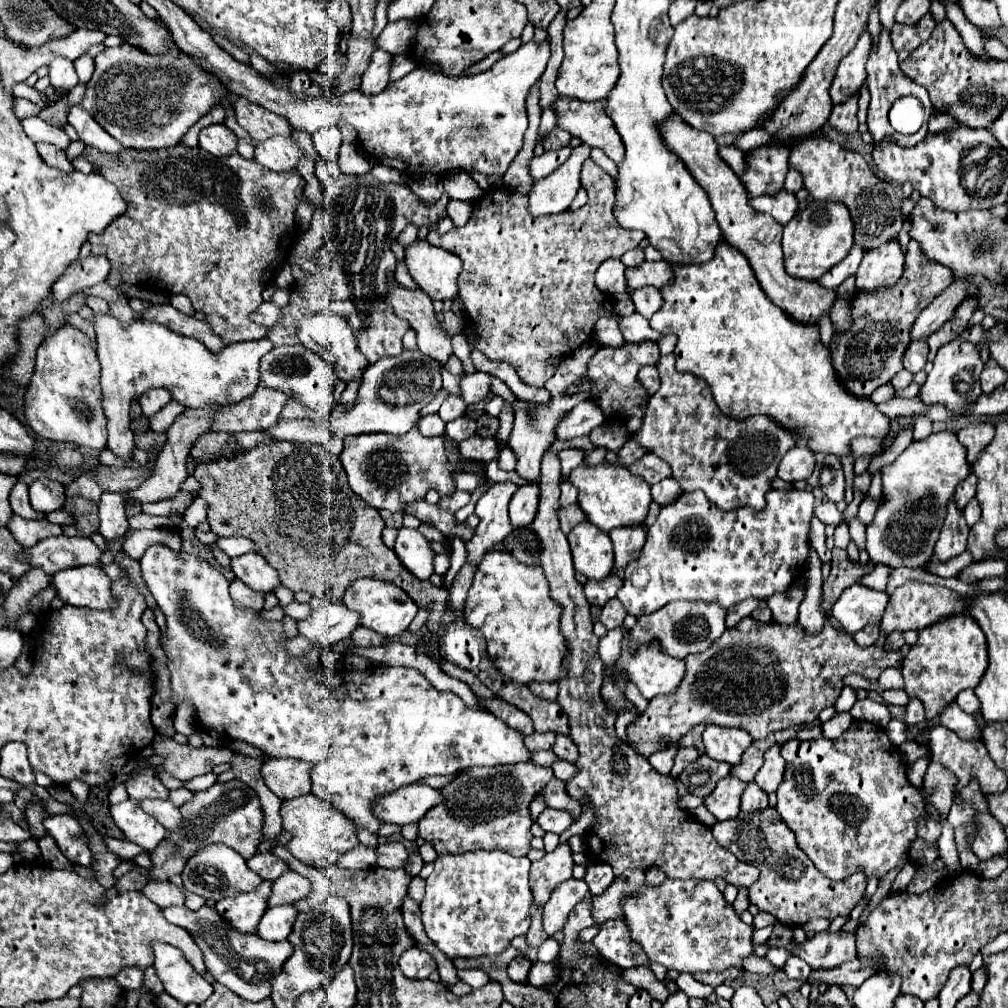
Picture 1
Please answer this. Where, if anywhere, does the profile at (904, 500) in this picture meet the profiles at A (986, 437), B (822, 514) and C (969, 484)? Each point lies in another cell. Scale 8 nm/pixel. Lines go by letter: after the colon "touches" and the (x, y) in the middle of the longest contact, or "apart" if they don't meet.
A: touches (964, 448)
B: apart
C: touches (958, 483)

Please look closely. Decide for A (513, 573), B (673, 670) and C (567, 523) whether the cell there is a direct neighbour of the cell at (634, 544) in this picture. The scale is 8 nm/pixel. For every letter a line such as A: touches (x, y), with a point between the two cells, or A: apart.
A: apart
B: apart
C: apart

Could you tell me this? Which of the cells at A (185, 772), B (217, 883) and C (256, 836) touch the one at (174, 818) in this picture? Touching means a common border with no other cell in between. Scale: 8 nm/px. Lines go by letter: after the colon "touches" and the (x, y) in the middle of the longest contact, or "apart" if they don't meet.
A: apart
B: apart
C: touches (180, 821)

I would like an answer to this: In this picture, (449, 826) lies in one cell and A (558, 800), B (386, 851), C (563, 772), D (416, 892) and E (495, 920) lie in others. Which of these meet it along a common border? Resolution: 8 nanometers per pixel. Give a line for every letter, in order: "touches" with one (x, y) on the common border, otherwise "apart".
A: touches (545, 786)
B: apart
C: touches (552, 771)
D: apart
E: touches (484, 851)

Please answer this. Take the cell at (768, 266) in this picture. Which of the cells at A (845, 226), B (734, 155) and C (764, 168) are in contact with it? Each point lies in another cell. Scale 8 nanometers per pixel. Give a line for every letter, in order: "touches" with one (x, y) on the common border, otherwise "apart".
A: touches (783, 262)
B: touches (725, 162)
C: touches (743, 185)

